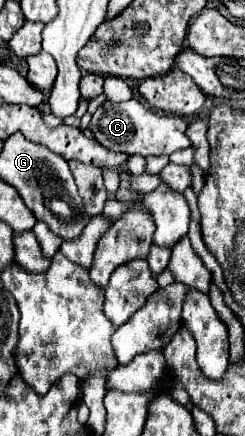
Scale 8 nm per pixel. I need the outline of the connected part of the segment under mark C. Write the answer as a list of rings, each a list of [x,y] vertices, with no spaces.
[[[131,98],[127,102],[103,102],[97,112],[91,118],[89,130],[93,132],[95,140],[113,152],[123,154],[141,154],[141,156],[159,156],[159,154],[173,154],[177,150],[183,150],[191,146],[191,140],[187,138],[187,122],[179,116],[167,116],[157,114],[151,110],[145,110],[145,106]]]

